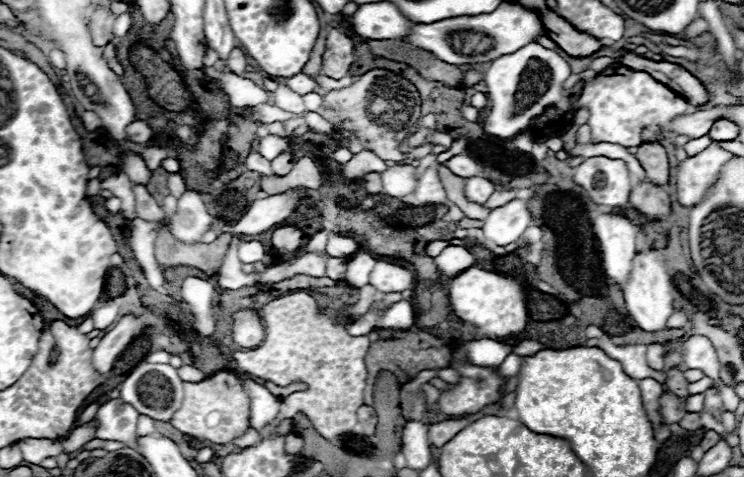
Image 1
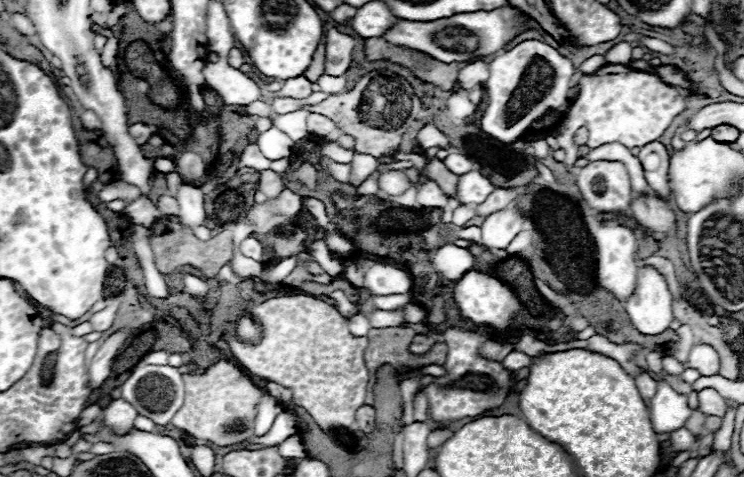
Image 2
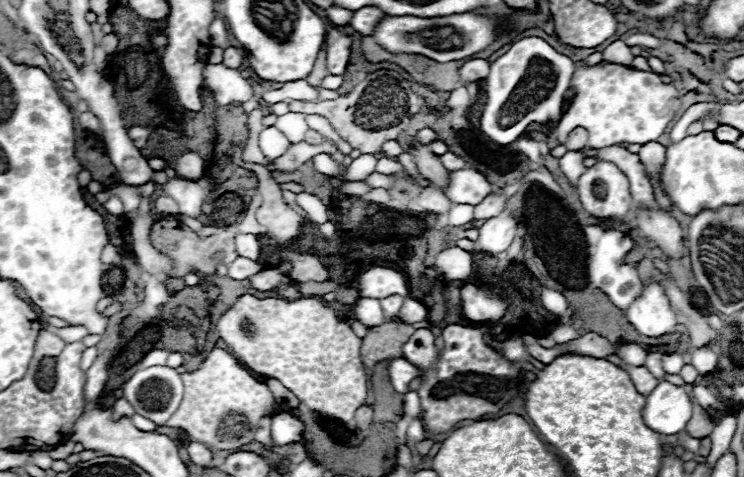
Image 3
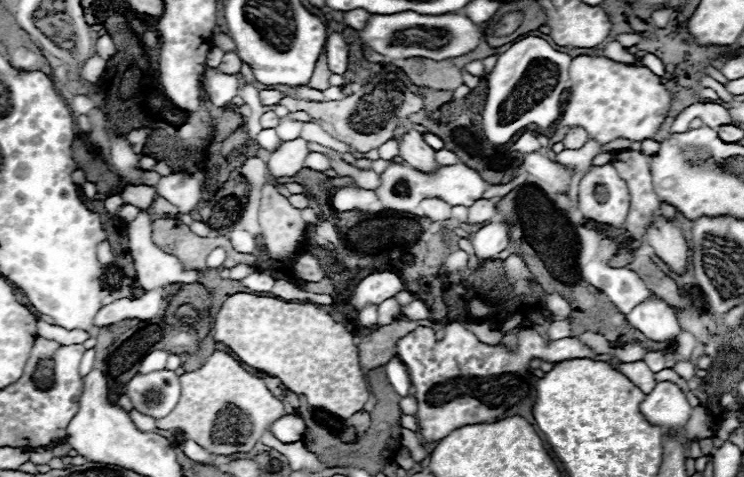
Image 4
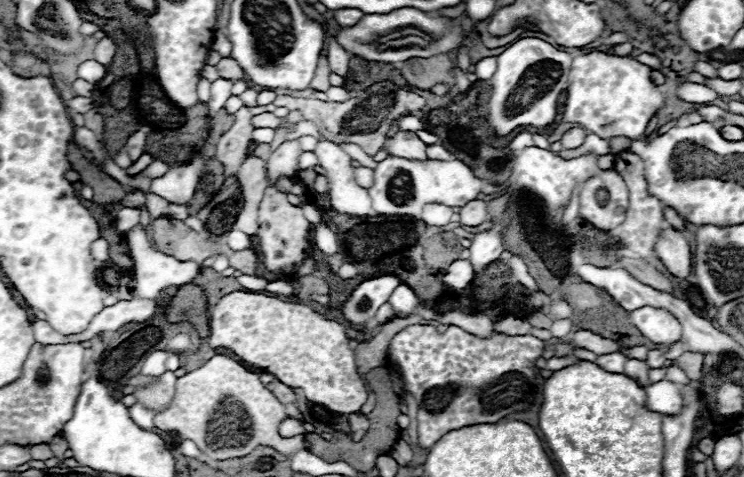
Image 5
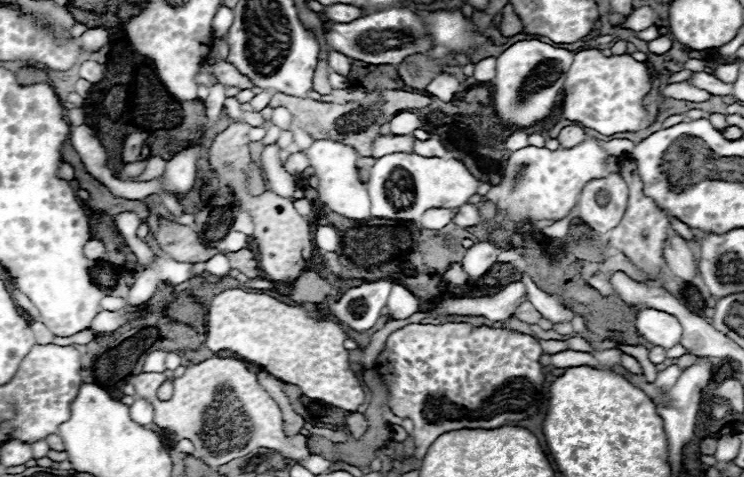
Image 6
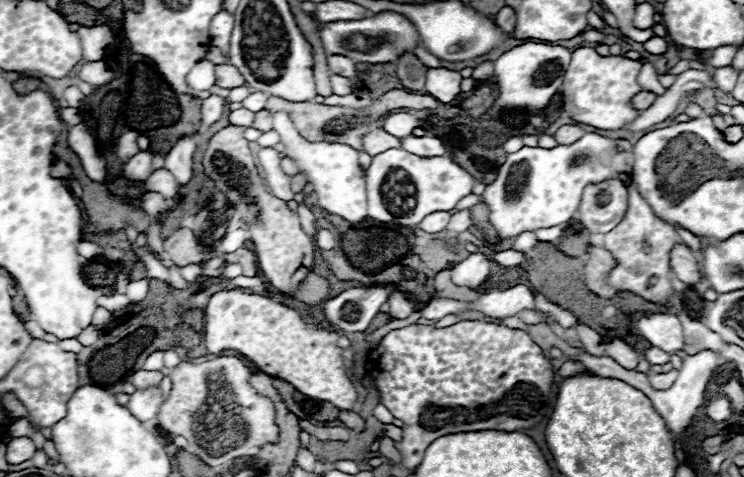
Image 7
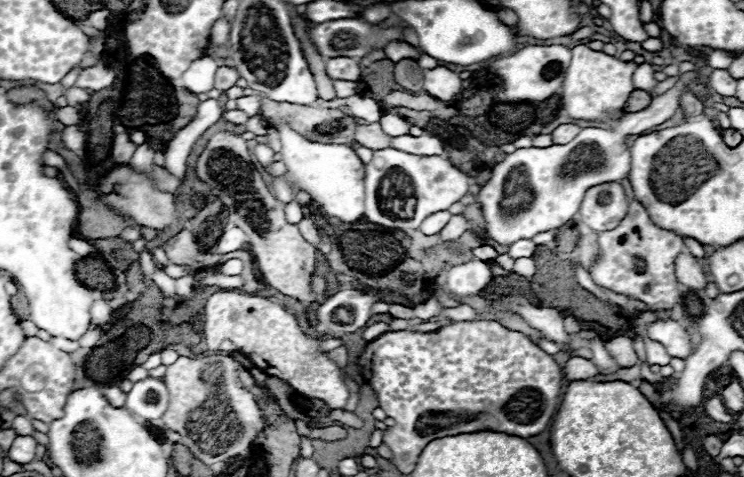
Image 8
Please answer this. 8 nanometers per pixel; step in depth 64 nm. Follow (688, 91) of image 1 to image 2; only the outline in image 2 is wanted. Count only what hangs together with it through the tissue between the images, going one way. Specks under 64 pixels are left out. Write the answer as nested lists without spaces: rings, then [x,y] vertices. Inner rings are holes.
[[[660,66],[660,68],[652,68],[654,74],[658,74],[666,84],[672,84],[672,86],[682,86],[686,90],[690,90],[690,80],[684,78],[684,74],[672,66]]]

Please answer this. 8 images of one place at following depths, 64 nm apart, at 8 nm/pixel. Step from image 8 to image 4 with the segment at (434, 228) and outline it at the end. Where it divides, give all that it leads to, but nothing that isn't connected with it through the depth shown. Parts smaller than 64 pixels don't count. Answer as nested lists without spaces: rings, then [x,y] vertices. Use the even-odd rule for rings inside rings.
[[[426,198],[420,202],[420,216],[430,218],[432,222],[444,222],[452,216],[452,206],[438,198]]]

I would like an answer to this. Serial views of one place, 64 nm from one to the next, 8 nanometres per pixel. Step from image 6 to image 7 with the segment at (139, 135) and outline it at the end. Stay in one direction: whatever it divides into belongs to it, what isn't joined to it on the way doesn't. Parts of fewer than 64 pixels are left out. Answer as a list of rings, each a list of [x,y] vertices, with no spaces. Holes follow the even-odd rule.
[[[131,130],[129,132],[124,132],[120,138],[118,138],[118,142],[116,142],[116,156],[118,156],[118,160],[122,162],[122,164],[126,164],[140,148],[138,148],[138,144],[136,144],[136,134],[135,130]]]

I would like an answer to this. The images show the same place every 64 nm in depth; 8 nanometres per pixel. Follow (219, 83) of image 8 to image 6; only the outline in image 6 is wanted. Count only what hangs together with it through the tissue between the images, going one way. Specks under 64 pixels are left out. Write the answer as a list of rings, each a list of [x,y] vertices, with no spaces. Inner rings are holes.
[[[216,62],[212,66],[212,70],[216,76],[216,82],[220,82],[224,86],[238,86],[238,88],[252,88],[254,86],[244,74],[238,72],[236,66],[232,66],[228,62]]]

